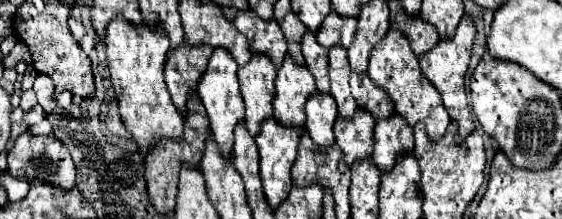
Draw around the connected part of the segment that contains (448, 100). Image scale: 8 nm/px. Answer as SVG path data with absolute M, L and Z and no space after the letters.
M464 17L456 29L454 39L446 39L446 41L438 41L438 45L434 47L434 51L430 51L430 55L426 55L426 59L420 59L420 69L424 73L424 77L440 91L444 107L450 115L452 121L458 123L458 133L454 137L456 143L462 143L470 131L474 129L470 111L468 111L468 99L466 99L466 91L464 91L464 75L468 69L468 61L470 61L470 49L472 49L472 41L474 41L474 21L470 17Z

